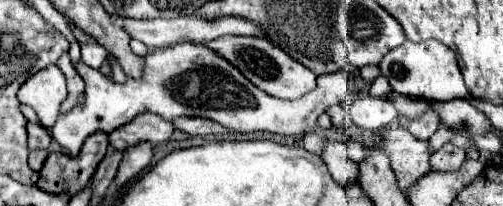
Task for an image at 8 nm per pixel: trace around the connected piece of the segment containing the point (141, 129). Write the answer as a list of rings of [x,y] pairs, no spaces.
[[[147,112],[147,114],[135,116],[135,120],[131,120],[131,124],[123,124],[123,128],[117,128],[115,132],[111,132],[107,136],[115,150],[127,150],[129,146],[135,146],[143,140],[147,140],[155,146],[163,144],[171,138],[173,130],[175,128],[171,122]]]

